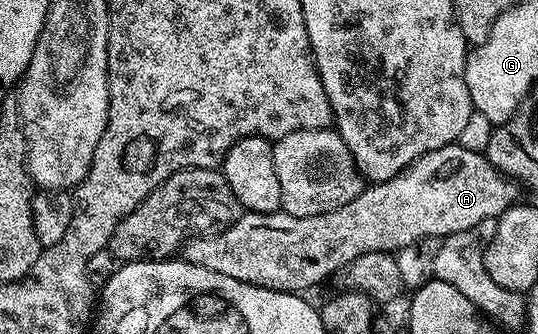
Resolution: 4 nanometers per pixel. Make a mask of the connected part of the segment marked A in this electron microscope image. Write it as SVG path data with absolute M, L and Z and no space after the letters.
M460 143L454 145L446 145L440 149L426 153L423 157L418 157L410 167L398 173L393 179L388 181L380 181L372 184L370 187L364 188L357 199L353 199L349 203L345 203L341 207L337 207L328 213L321 215L309 215L308 217L294 217L285 212L278 213L249 213L244 212L237 219L237 223L233 223L233 227L229 227L220 233L210 233L207 237L192 237L182 246L182 260L189 262L190 265L200 265L209 271L217 271L217 275L229 275L229 279L237 279L241 283L249 283L257 287L265 287L273 291L281 291L282 293L298 293L302 294L303 289L311 289L314 285L319 285L326 279L330 273L338 274L346 269L347 264L353 259L357 259L366 253L390 253L394 254L400 249L404 249L406 245L414 245L416 243L426 242L428 239L444 239L450 236L451 233L465 232L474 230L479 227L482 221L490 222L492 219L498 219L500 215L507 210L510 205L516 204L520 200L520 186L514 180L500 173L487 161L486 156L477 150L467 150Z

